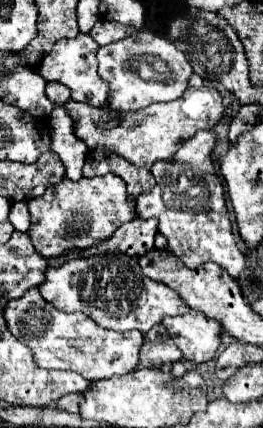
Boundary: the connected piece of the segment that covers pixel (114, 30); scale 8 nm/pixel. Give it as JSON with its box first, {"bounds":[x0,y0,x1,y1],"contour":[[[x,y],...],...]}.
{"bounds":[91,20,133,46],"contour":[[[97,20],[97,24],[91,30],[91,36],[99,46],[111,44],[113,40],[121,40],[123,36],[129,36],[129,34],[133,34],[131,28],[121,28],[121,24],[113,24],[109,20]]]}

